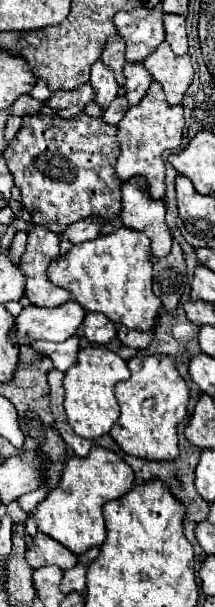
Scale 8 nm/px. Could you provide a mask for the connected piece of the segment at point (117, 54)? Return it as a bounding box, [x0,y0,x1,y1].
[100,35,126,87]

